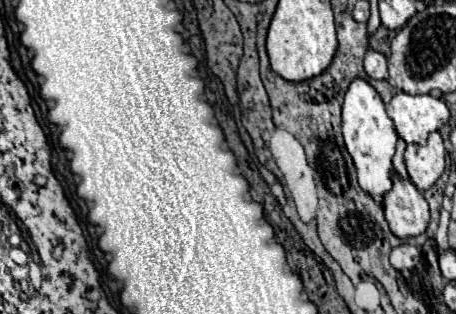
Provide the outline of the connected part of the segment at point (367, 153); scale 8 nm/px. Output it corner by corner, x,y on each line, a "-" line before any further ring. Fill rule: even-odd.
363,78
351,80
345,100
343,100
343,136
345,136
345,146
355,162
357,176
361,188
373,196
381,198
387,190
391,190
391,158
395,154
395,142
397,142
397,132
393,126
393,120
385,112
385,104
377,90

